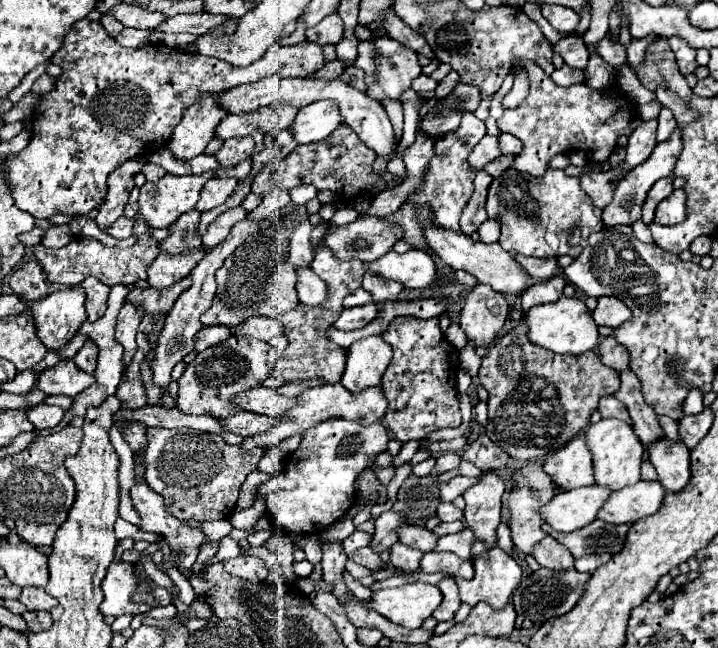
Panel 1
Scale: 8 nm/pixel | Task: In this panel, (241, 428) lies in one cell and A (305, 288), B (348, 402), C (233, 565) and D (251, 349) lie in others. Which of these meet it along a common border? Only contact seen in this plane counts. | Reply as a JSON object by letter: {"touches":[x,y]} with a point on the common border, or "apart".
{"A":"apart","B":{"touches":[264,430]},"C":"apart","D":{"touches":[231,414]}}

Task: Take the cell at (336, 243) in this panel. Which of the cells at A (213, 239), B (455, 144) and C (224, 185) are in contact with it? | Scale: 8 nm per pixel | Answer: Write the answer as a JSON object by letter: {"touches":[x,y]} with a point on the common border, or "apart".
{"A":"apart","B":{"touches":[396,224]},"C":"apart"}

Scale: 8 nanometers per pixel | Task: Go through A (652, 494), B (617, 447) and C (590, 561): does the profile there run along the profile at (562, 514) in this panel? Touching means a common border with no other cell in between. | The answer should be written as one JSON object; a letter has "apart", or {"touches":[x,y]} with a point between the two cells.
{"A":{"touches":[603,504]},"B":{"touches":[603,486]},"C":"apart"}

